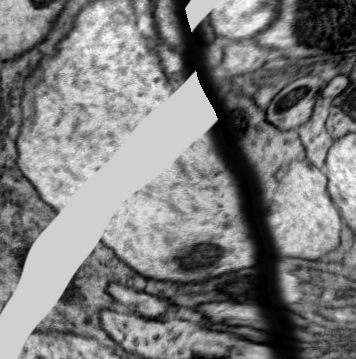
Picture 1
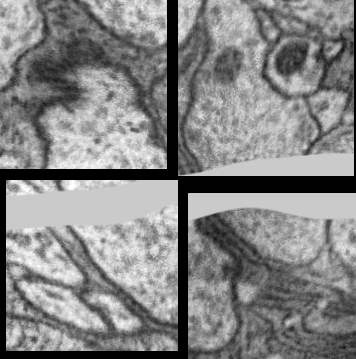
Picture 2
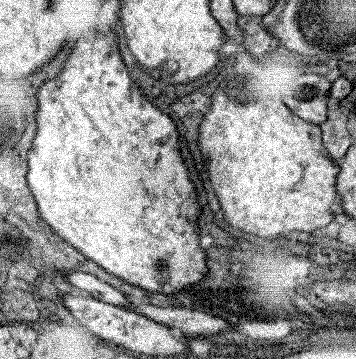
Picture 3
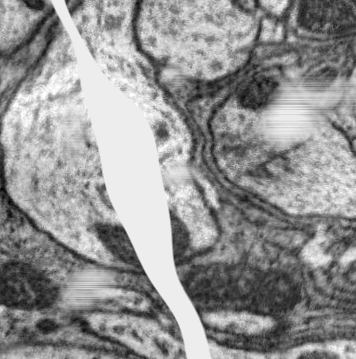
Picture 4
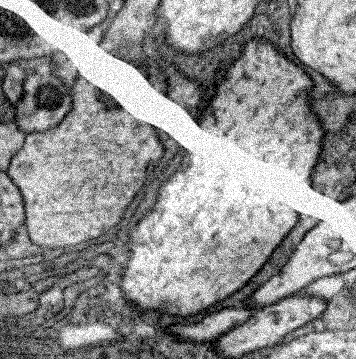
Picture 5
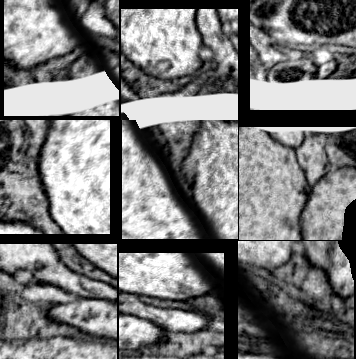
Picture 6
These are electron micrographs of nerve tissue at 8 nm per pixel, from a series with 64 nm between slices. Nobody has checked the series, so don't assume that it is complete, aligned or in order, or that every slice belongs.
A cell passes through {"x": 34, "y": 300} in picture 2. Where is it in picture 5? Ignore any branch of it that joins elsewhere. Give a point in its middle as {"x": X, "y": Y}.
{"x": 265, "y": 328}

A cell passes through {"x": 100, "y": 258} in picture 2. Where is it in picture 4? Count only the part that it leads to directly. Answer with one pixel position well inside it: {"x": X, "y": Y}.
{"x": 71, "y": 165}

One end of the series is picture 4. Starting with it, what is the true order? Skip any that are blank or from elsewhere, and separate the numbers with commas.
4, 1, 3, 6, 5, 2

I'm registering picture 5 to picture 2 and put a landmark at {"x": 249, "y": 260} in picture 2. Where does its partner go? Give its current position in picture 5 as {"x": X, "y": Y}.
{"x": 108, "y": 240}

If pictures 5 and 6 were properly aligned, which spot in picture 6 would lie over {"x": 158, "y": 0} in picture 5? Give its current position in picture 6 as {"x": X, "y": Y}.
{"x": 194, "y": 24}

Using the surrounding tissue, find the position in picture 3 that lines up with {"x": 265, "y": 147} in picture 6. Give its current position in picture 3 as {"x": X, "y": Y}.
{"x": 281, "y": 121}

